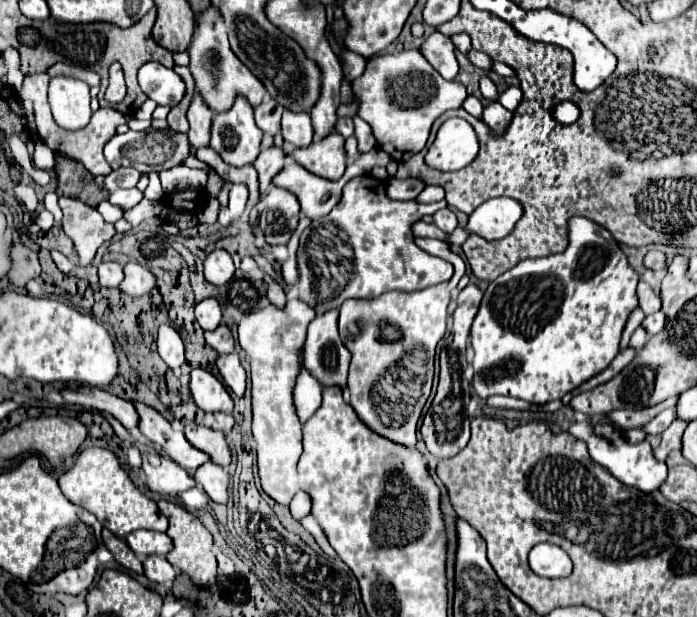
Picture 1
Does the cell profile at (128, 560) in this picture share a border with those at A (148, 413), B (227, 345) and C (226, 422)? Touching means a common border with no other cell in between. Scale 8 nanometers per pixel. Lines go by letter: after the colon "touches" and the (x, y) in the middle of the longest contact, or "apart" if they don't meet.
A: apart
B: apart
C: apart

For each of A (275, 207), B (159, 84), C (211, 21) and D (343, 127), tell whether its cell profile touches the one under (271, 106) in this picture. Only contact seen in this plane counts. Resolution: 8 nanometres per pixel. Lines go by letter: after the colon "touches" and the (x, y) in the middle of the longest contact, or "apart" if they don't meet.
A: apart
B: apart
C: touches (261, 102)
D: apart

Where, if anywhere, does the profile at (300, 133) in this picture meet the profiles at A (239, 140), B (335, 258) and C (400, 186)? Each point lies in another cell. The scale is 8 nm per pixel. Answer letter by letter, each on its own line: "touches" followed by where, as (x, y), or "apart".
A: apart
B: apart
C: apart

